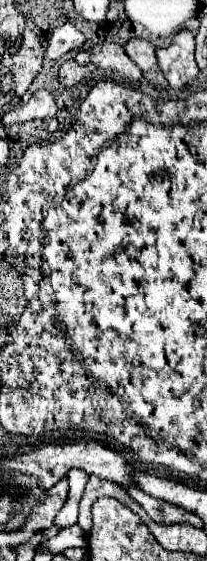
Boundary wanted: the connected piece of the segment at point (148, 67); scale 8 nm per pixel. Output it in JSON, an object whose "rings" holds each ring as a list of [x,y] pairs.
{"rings":[[[132,37],[126,45],[124,45],[126,55],[142,69],[142,75],[154,85],[154,87],[168,87],[168,81],[164,77],[164,73],[160,71],[158,63],[156,63],[156,49],[152,43]]]}

